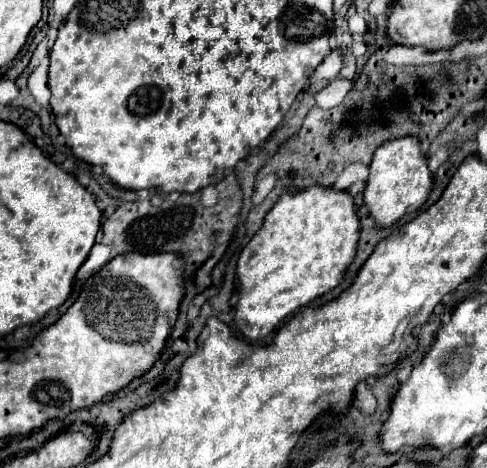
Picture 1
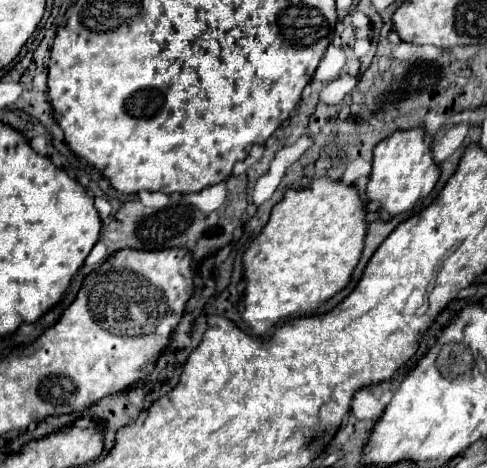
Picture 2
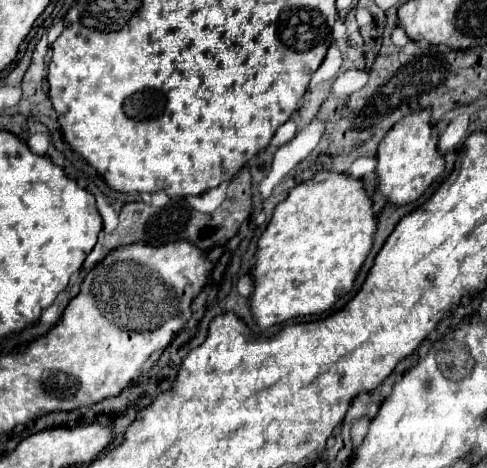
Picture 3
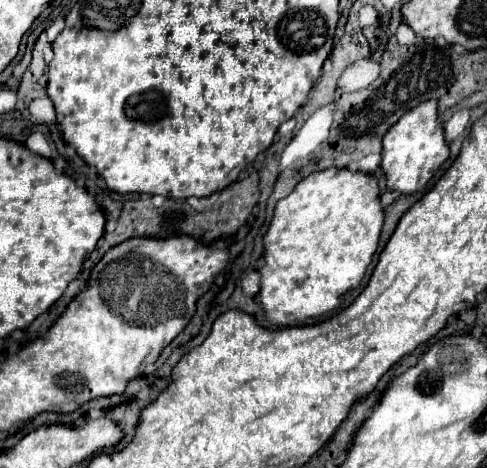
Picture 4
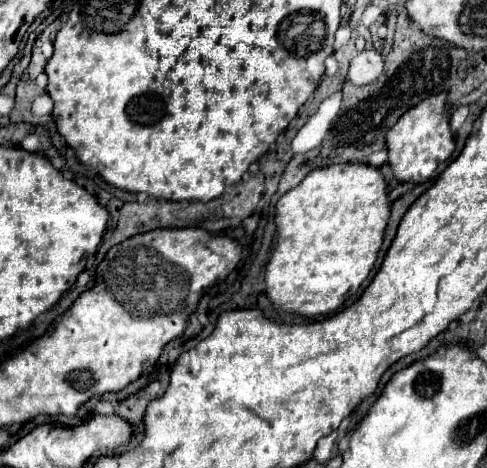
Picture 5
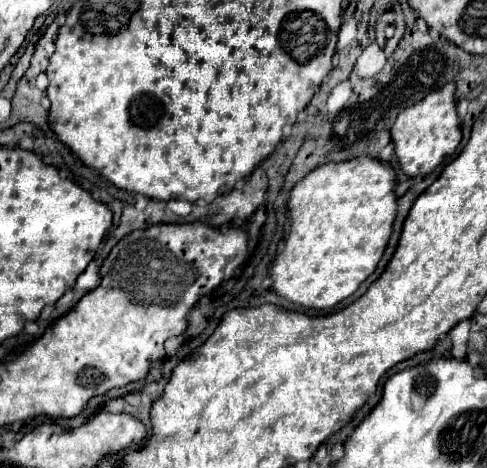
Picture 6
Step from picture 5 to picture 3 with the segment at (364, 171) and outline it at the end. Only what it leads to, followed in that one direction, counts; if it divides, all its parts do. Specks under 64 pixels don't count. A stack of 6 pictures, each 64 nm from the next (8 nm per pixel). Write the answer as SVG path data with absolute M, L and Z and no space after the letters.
M324 170L292 188L288 198L276 206L270 224L258 240L256 266L252 272L254 292L250 296L250 306L260 330L330 310L342 294L352 290L354 280L372 250L376 226L378 218L372 210L372 200L366 194L364 182L358 178Z

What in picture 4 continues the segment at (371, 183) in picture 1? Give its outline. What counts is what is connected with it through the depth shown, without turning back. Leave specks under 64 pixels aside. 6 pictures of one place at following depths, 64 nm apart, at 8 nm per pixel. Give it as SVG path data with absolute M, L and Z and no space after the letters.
M428 100L412 108L412 112L406 112L386 132L382 144L382 170L386 172L388 188L400 190L402 194L414 194L422 190L450 156L450 148L444 138L444 124L438 116L438 102Z

